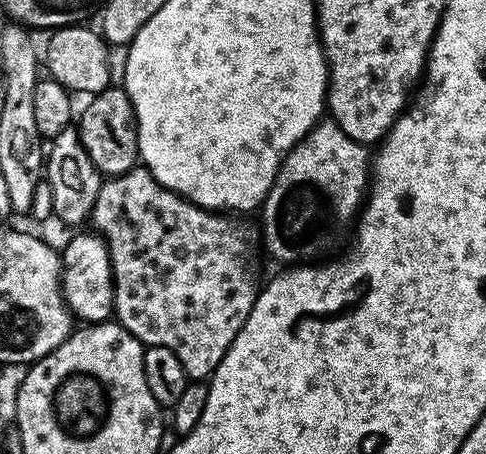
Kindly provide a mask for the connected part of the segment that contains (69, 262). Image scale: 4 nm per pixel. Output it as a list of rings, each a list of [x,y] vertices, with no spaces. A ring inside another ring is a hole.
[[[75,232],[71,239],[67,242],[67,247],[62,247],[61,250],[61,261],[63,264],[63,293],[67,300],[67,307],[70,308],[72,315],[76,319],[80,318],[80,323],[83,324],[94,324],[96,322],[106,322],[115,313],[115,281],[113,280],[113,272],[111,271],[111,261],[109,260],[109,248],[107,247],[107,242],[99,234],[94,232],[88,232],[88,234],[79,234],[83,232]]]

